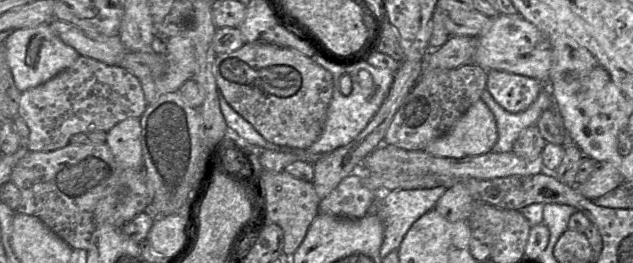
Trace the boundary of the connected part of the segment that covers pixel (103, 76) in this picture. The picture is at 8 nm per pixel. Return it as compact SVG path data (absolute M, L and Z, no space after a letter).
M80 56L72 66L52 79L24 91L20 97L18 115L25 120L30 130L28 150L50 152L67 146L72 136L78 133L108 132L125 119L141 118L147 106L141 82L131 72L118 65L107 65L93 58Z

